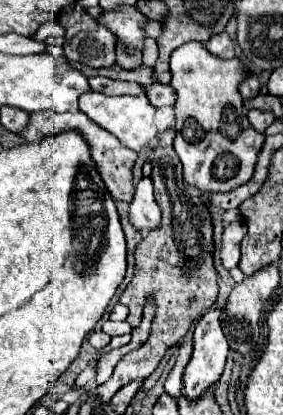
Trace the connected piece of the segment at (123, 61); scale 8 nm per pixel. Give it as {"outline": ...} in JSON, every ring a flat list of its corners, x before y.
{"outline":[[119,40,116,46,116,61,119,66,125,69,140,68,142,66,142,53,138,51,129,55,124,44]]}

